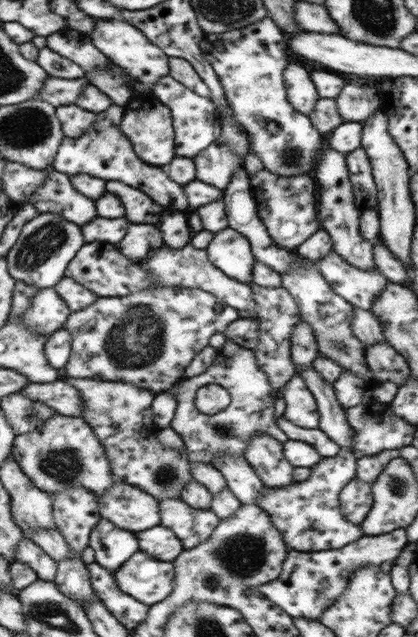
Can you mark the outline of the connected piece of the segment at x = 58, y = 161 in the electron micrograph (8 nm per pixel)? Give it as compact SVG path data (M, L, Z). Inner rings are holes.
M110 105L105 111L97 114L94 124L81 137L64 136L50 169L69 177L85 173L85 175L93 175L105 181L123 181L125 185L131 185L147 193L159 205L185 209L187 197L183 193L183 187L175 185L175 181L171 181L169 175L161 171L159 167L151 167L147 165L147 162L139 161L139 157L133 153L129 139L123 137L120 123L124 110L125 108L119 105Z

